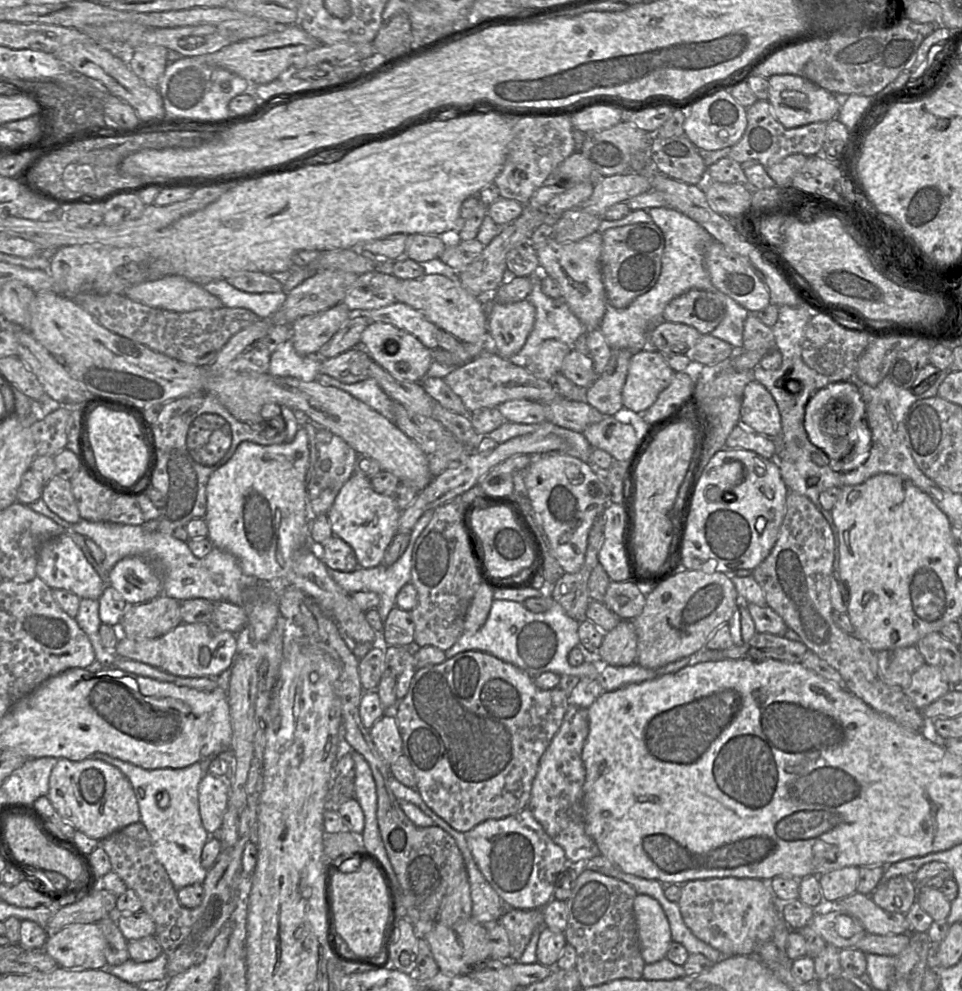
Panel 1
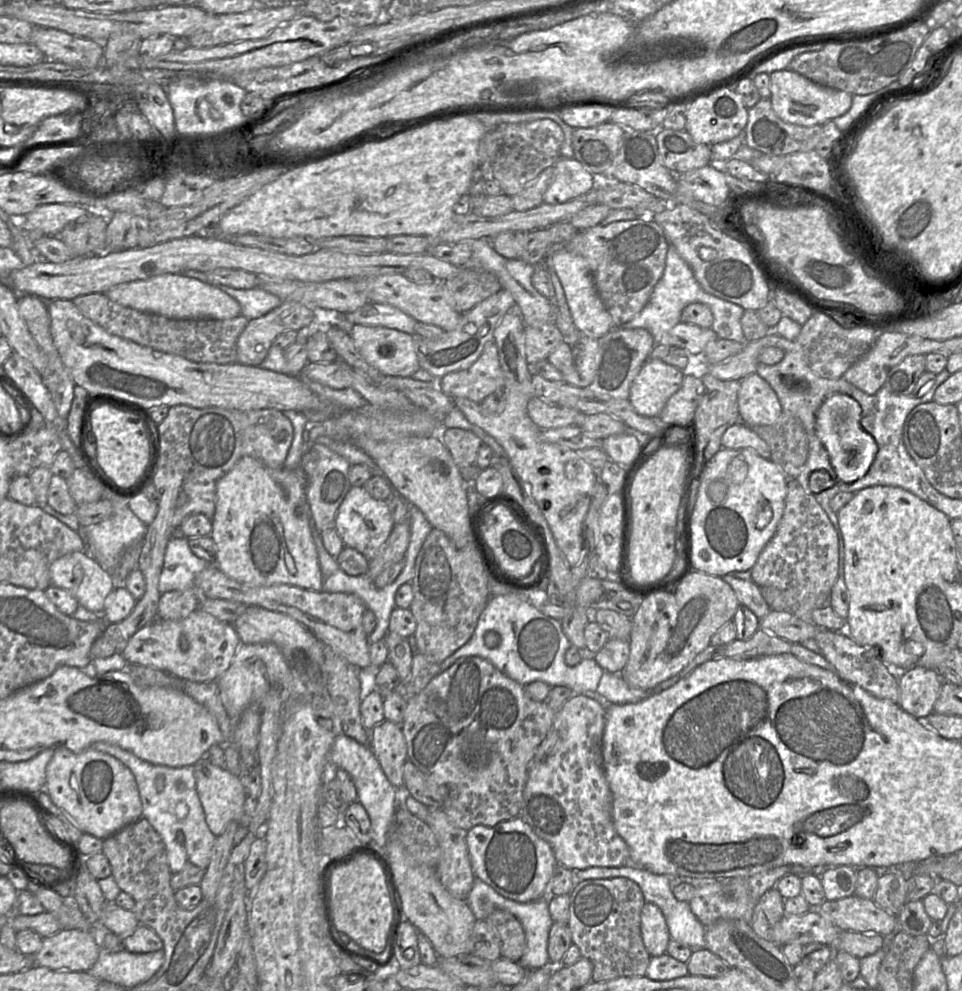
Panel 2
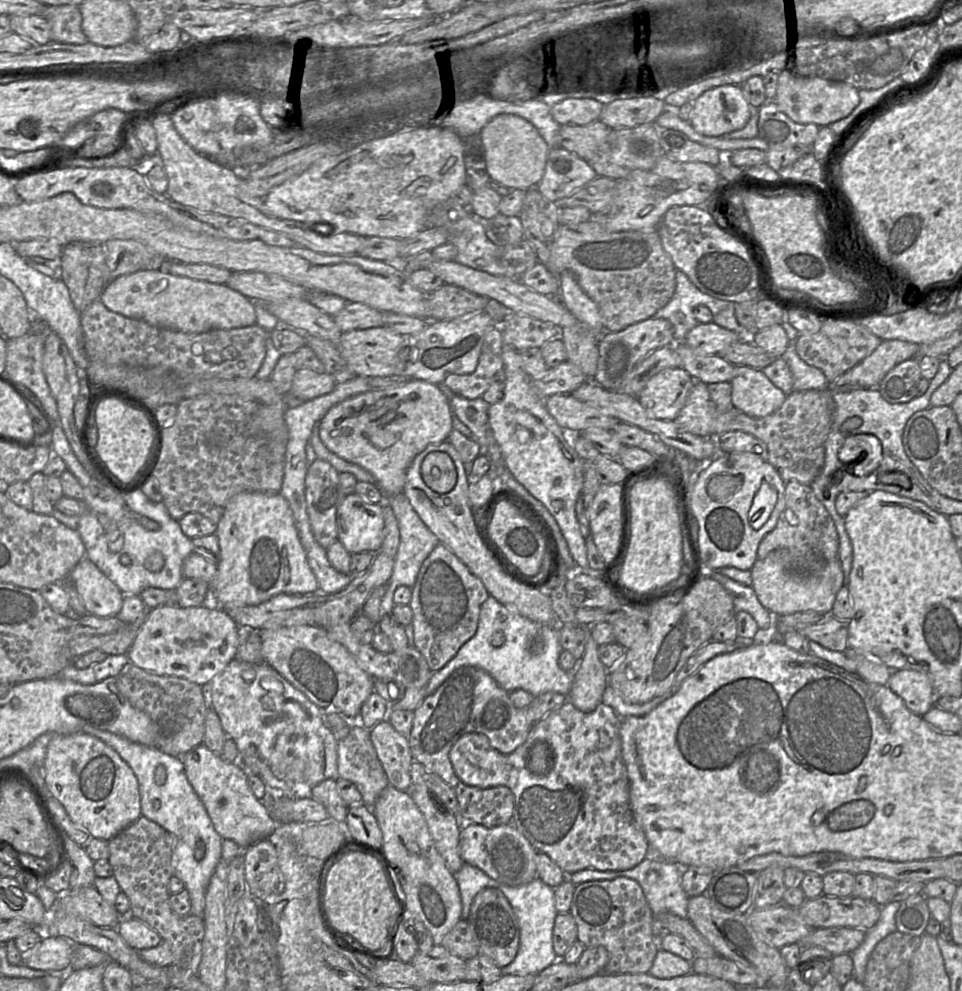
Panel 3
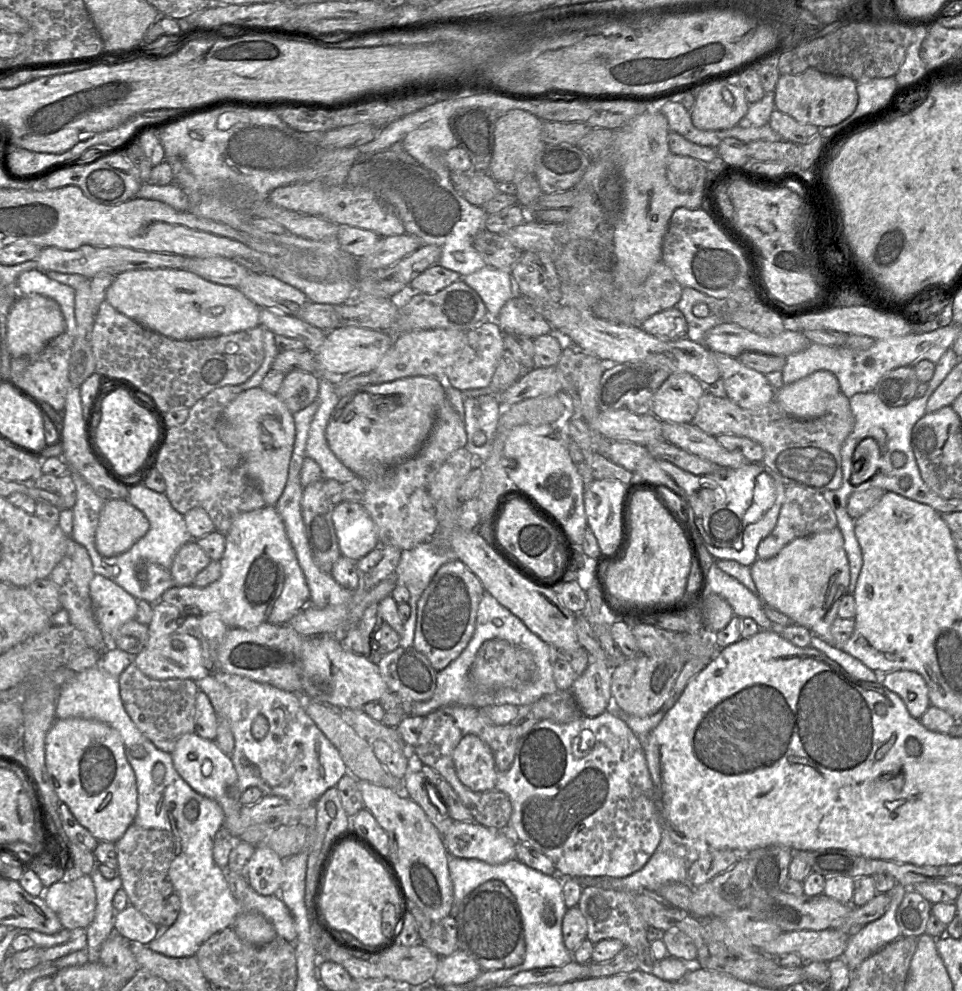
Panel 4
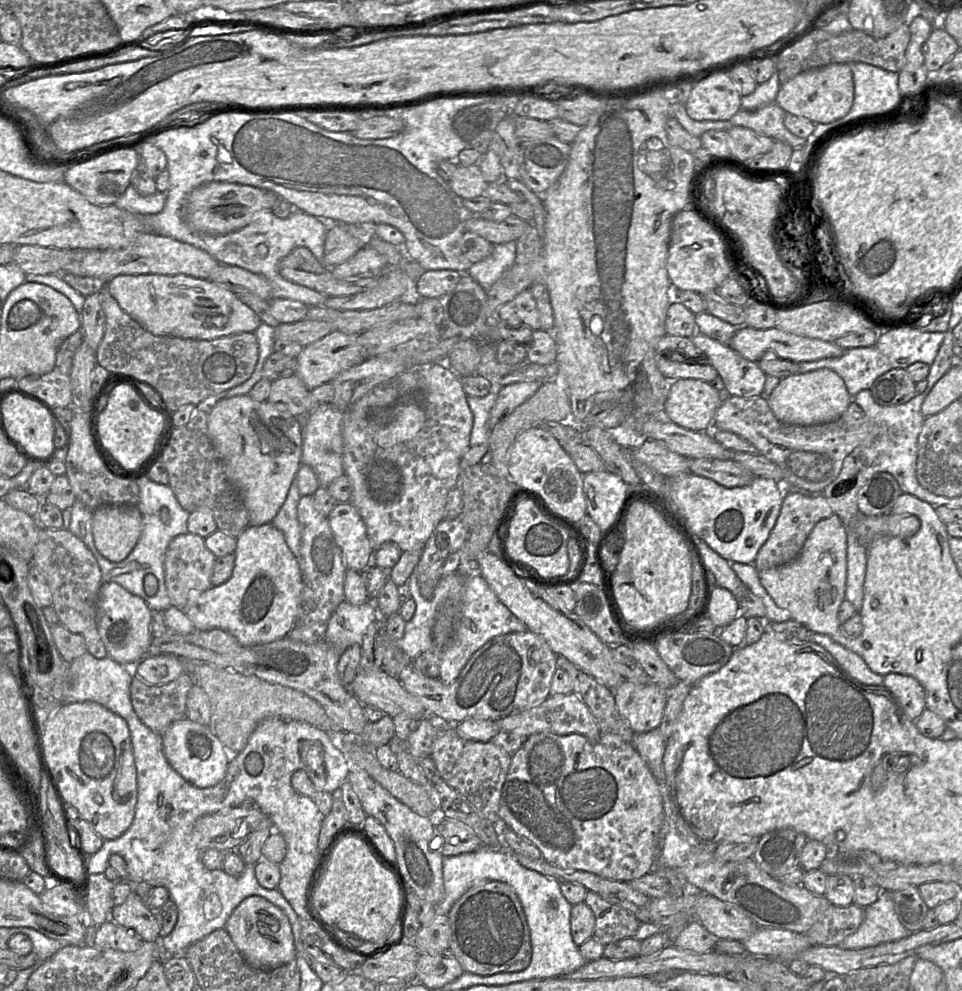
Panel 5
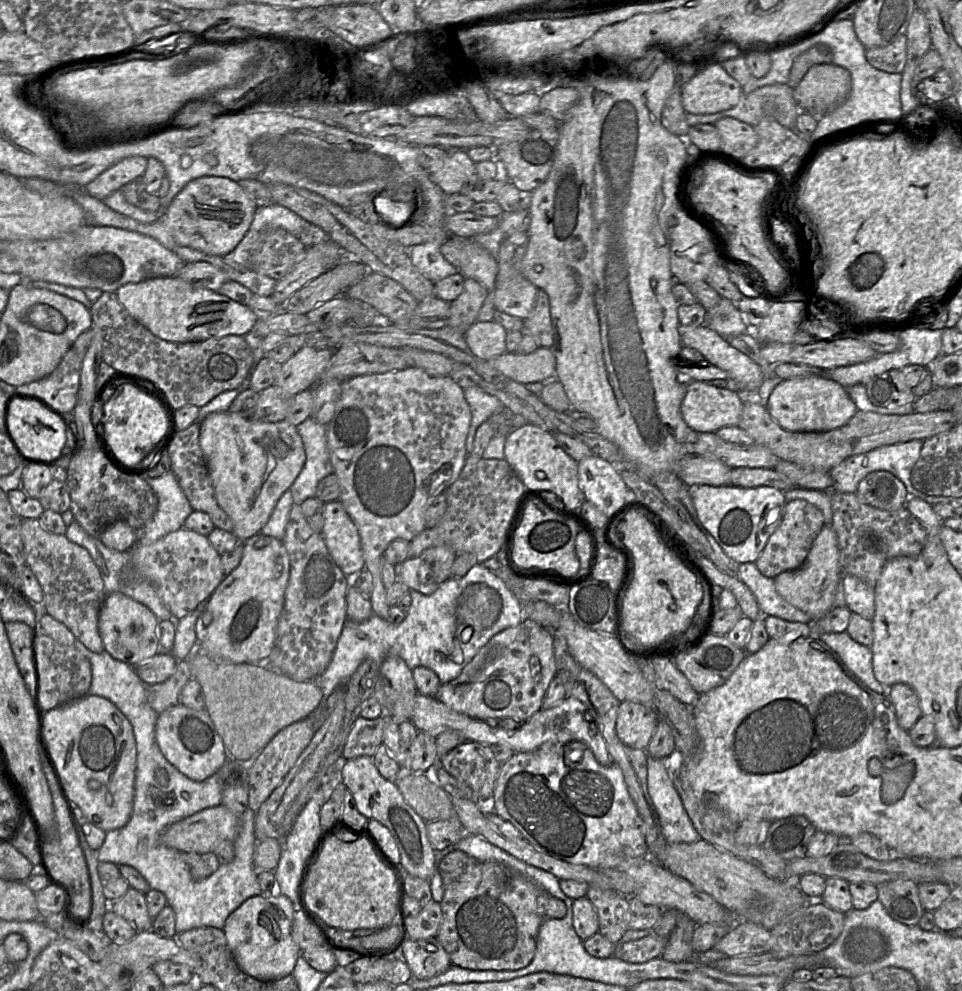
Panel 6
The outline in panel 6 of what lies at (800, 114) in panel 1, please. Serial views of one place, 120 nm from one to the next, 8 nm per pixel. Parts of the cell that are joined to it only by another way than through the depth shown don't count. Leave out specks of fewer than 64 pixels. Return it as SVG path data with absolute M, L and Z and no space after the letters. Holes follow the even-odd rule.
M823 63L812 66L793 90L800 112L822 117L842 105L851 91L851 75L844 67Z

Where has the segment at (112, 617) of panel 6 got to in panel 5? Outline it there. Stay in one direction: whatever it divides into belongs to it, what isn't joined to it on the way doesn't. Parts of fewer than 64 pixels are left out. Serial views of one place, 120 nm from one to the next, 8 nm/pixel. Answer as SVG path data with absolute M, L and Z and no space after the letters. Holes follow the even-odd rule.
M115 582L101 585L97 600L97 629L107 654L121 665L135 665L148 655L153 639L151 609L145 600Z

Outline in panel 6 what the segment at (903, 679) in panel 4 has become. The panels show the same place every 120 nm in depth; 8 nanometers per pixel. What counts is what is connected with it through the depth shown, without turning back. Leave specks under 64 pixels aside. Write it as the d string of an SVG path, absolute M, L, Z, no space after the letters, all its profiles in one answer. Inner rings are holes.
M895 683L887 687L898 725L908 731L922 715L919 698L907 684Z

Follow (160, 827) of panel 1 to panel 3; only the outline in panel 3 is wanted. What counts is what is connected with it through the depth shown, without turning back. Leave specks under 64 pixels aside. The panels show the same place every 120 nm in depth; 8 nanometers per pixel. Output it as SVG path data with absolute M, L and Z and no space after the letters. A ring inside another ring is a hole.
M84 727L80 733L99 738L131 767L138 780L142 815L175 838L171 866L173 875L184 883L189 893L189 915L203 917L206 890L217 864L222 859L222 837L215 830L204 804L189 783L181 757L171 756L157 747L136 743L124 736L94 727ZM158 765L166 768L167 779L164 785L155 783L154 773Z

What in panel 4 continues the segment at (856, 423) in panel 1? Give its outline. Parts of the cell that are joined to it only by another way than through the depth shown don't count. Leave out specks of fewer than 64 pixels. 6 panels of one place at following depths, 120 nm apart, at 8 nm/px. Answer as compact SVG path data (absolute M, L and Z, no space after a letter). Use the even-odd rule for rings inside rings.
M864 438L856 447L853 457L853 469L850 477L852 484L859 484L876 474L879 469L880 448L874 438Z

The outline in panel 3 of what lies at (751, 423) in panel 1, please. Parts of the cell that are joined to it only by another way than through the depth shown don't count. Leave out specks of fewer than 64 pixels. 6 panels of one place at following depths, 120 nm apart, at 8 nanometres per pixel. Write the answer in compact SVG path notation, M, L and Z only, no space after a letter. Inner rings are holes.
M745 365L735 366L730 383L734 407L750 417L770 415L781 407L787 397L762 370Z

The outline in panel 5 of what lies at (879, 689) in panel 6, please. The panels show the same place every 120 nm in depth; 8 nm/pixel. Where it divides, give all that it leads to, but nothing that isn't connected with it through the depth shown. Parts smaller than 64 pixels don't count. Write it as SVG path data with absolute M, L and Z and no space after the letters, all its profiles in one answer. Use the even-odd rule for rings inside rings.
M813 633L811 641L827 650L839 666L853 679L869 685L882 685L883 676L870 670L864 659L821 633Z

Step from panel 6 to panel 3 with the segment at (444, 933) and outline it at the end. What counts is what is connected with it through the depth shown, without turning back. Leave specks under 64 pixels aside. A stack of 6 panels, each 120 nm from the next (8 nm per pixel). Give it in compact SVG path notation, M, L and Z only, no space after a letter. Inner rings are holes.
M484 888L474 898L466 919L474 928L479 942L479 954L492 959L503 968L510 964L519 950L520 931L514 911L505 895L496 888Z

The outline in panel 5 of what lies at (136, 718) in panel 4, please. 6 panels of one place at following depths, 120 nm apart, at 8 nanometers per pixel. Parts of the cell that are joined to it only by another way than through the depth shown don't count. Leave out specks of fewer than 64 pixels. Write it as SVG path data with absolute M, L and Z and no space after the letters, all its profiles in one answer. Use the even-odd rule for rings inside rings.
M189 672L163 685L151 685L134 675L130 686L133 709L153 732L162 735L174 722L186 717L187 695L196 684Z

